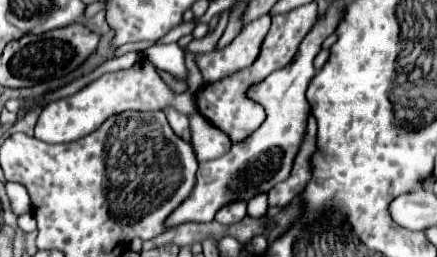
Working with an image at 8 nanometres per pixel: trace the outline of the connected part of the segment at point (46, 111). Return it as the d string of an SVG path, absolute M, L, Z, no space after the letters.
M141 58L129 70L107 72L97 80L93 80L91 84L87 84L85 88L81 88L77 94L49 102L39 114L39 120L35 126L35 138L47 144L65 144L95 132L113 114L119 114L125 110L165 110L165 108L173 108L185 116L199 112L195 106L195 94L173 92L163 82L155 66L147 58Z

